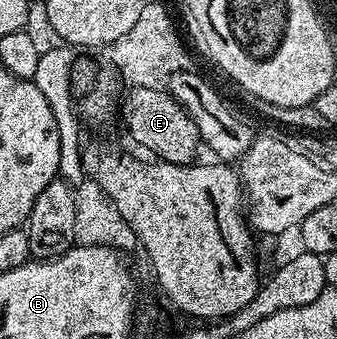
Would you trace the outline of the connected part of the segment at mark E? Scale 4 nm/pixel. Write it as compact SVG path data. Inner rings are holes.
M151 87L130 88L125 102L119 105L119 117L125 120L125 129L129 137L137 145L142 145L158 161L191 165L198 160L197 148L203 142L195 127L195 119L189 112L169 94L168 88L152 89Z

